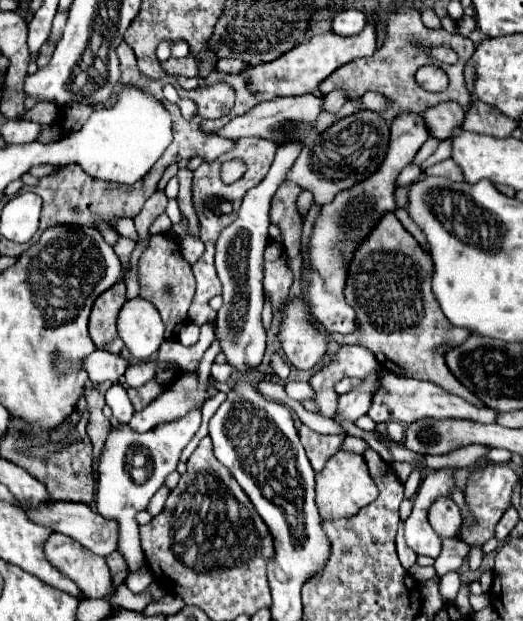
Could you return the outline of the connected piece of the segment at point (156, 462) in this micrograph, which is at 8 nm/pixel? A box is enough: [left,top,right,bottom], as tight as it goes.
[97,413,201,571]

